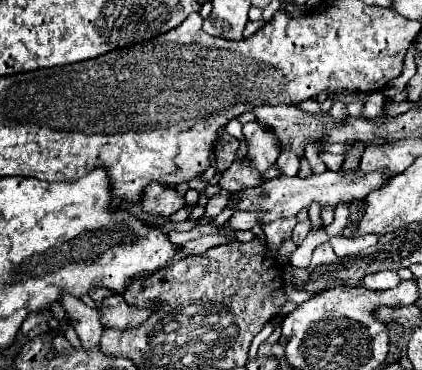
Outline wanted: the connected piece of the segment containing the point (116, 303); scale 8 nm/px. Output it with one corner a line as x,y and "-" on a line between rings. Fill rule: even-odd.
123,295
105,297
103,301
95,301
95,305
99,309
101,325
103,327
119,327
119,329
141,325
147,319
147,311
149,311
149,309
131,309
125,303

